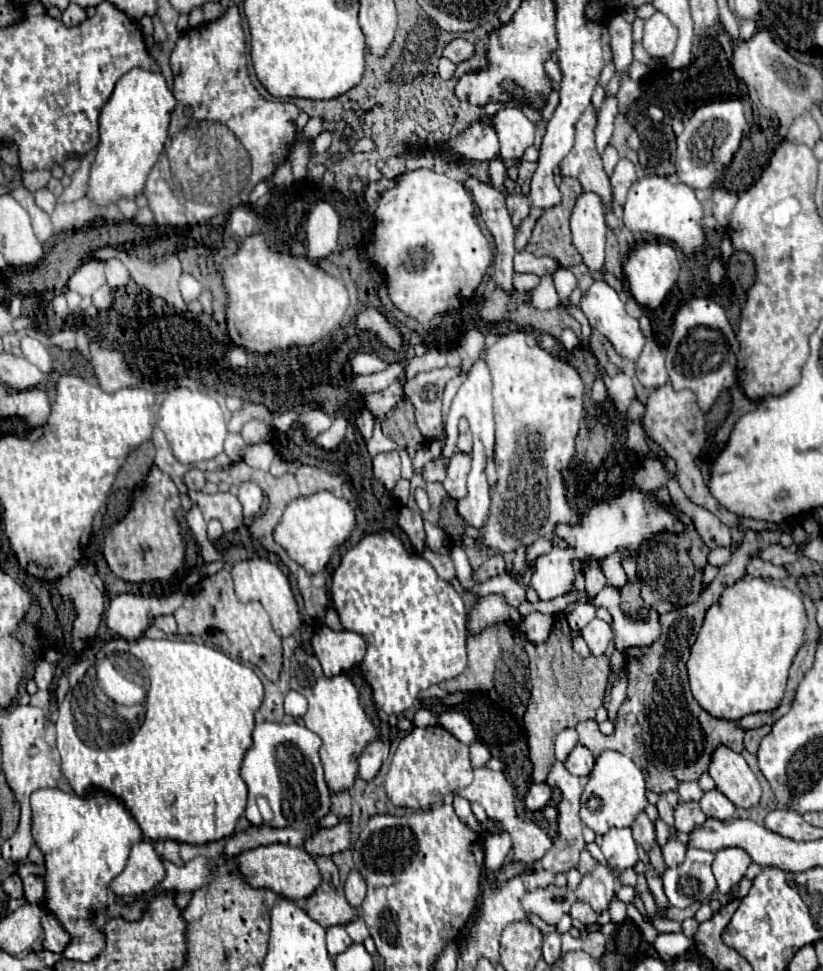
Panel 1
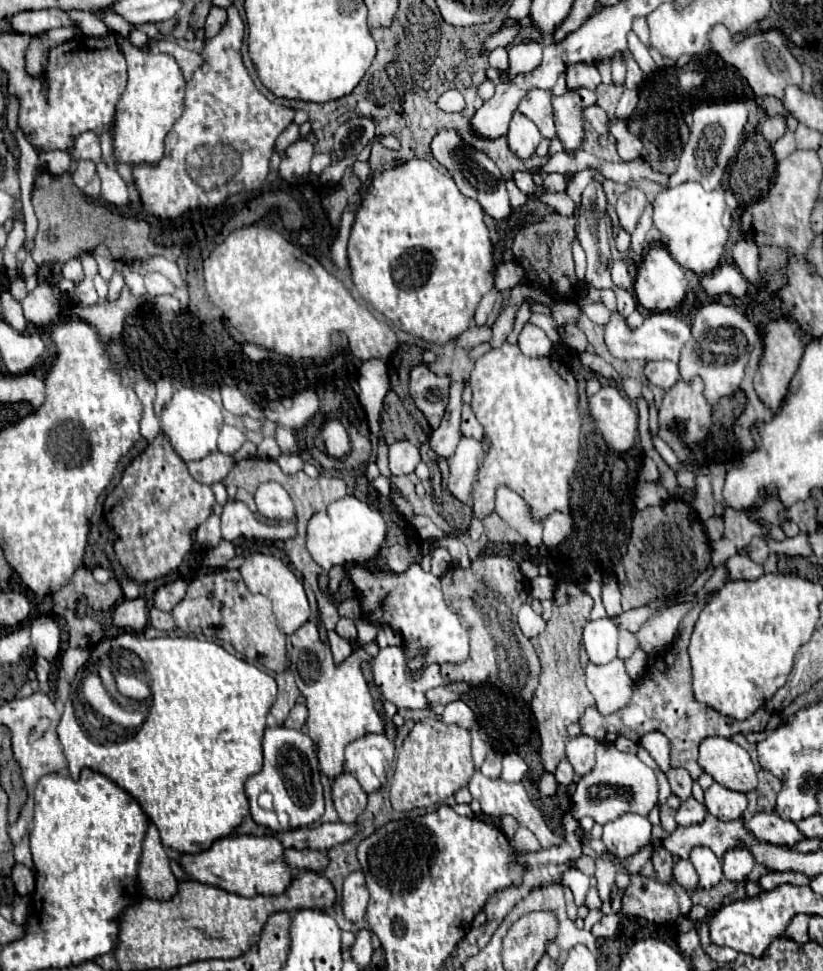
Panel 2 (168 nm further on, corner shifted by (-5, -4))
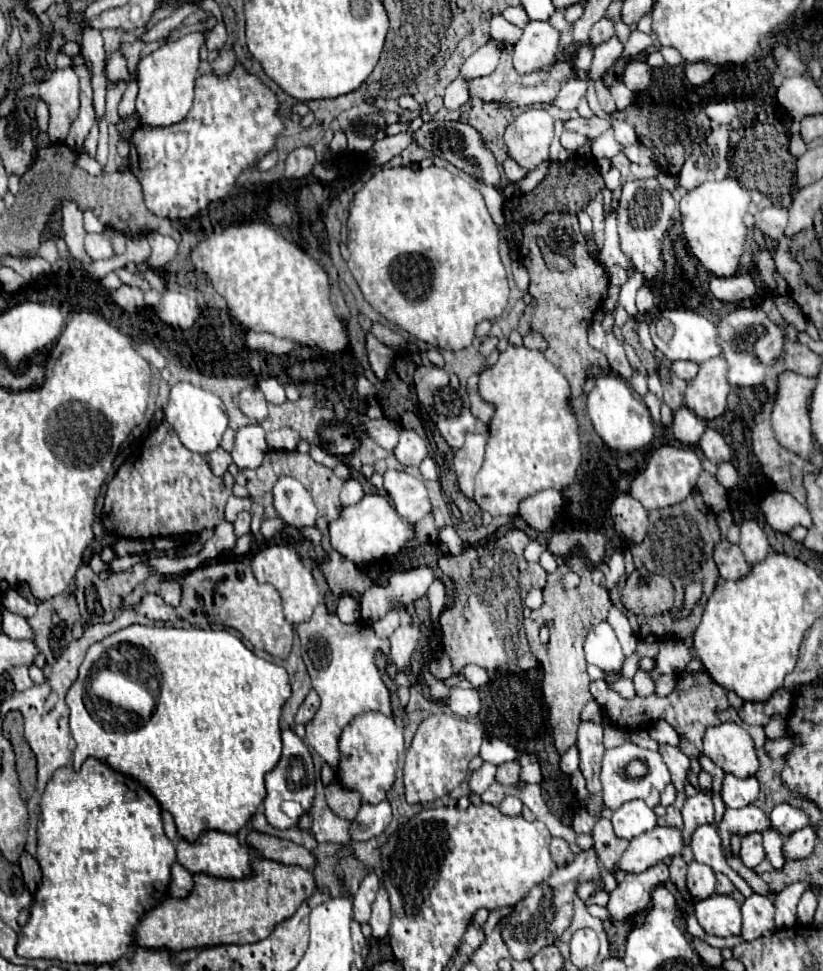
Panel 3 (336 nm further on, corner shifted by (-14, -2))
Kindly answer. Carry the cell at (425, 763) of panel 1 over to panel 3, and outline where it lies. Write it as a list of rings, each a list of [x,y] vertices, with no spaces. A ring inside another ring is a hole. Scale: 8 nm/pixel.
[[[434,713],[428,719],[424,719],[414,735],[410,749],[406,751],[406,765],[404,765],[406,801],[410,805],[424,805],[456,789],[466,779],[468,765],[478,755],[482,741],[484,741],[482,729],[476,723],[466,721],[462,717]]]

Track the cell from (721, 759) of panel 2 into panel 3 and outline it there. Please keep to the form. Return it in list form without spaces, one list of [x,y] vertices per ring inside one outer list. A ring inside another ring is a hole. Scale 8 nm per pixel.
[[[722,723],[706,729],[704,755],[724,773],[732,773],[738,779],[752,777],[760,769],[752,737],[736,723]]]

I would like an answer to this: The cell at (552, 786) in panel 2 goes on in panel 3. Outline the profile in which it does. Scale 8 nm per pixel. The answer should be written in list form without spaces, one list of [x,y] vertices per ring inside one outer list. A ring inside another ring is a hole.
[[[570,747],[562,759],[560,759],[560,769],[566,773],[566,775],[572,775],[574,771],[578,771],[578,749],[576,747]]]

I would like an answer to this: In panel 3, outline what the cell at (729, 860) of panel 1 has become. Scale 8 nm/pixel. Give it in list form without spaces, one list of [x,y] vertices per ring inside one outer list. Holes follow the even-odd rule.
[[[750,833],[742,841],[740,849],[740,859],[748,869],[754,869],[764,861],[764,847],[762,847],[762,835],[760,833]]]

